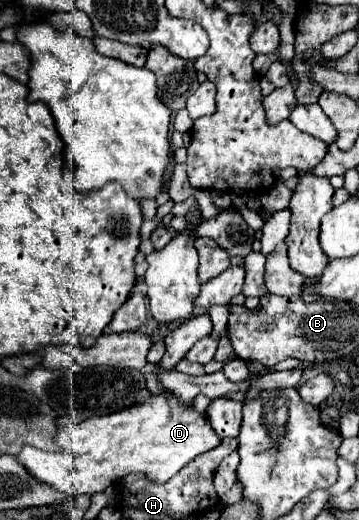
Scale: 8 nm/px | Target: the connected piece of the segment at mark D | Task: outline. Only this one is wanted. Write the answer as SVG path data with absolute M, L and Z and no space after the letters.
M163 391L151 393L145 401L137 401L127 409L61 427L57 433L59 453L25 445L17 459L39 481L71 497L79 497L83 493L101 493L129 473L145 473L149 481L165 483L185 463L219 443L221 437L217 437L205 411L195 411L193 401L181 403L175 395Z

